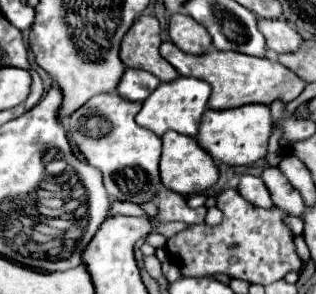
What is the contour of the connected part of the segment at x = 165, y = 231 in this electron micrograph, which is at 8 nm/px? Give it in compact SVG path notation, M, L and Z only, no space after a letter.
M174 221L174 223L162 223L162 225L154 225L154 231L156 233L162 233L166 239L170 239L172 235L176 235L178 231L184 231L188 225L186 223L180 223L180 221Z

